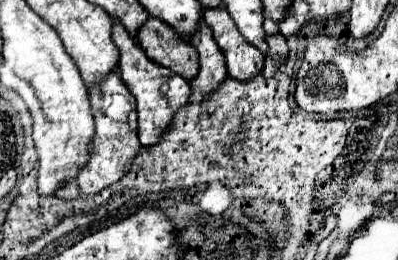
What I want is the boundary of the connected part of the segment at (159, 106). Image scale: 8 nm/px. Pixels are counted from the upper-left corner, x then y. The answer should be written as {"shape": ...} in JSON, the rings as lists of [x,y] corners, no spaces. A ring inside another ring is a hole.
{"shape":[[[115,21],[113,25],[113,41],[121,51],[121,65],[119,65],[121,79],[137,101],[139,141],[143,147],[151,147],[159,143],[163,129],[171,125],[171,115],[175,115],[175,111],[179,111],[179,107],[183,107],[183,103],[189,101],[189,95],[191,95],[189,81],[185,81],[179,75],[173,75],[171,71],[167,71],[167,67],[153,63],[141,49],[141,45],[137,45],[133,37],[125,31],[125,27],[119,25],[119,21]]]}

